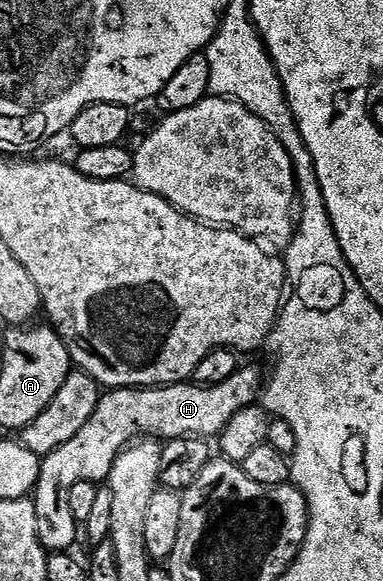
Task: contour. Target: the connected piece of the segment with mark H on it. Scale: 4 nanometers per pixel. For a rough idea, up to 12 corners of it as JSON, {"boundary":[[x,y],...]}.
{"boundary":[[258,368],[221,383],[112,389],[43,456],[40,540],[71,552],[70,493],[141,437],[211,440],[261,398]]}

